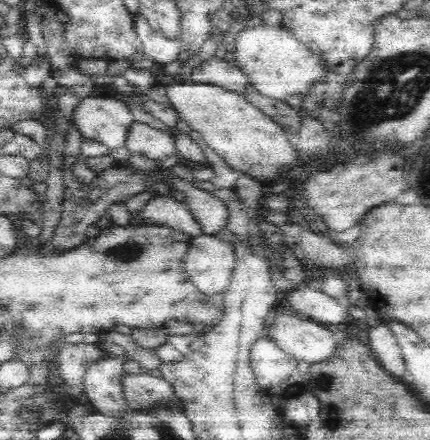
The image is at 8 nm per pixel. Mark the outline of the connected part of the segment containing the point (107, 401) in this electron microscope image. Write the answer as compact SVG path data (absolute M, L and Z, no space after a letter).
M102 355L85 363L83 384L92 411L121 416L129 409L121 388L125 360L126 356L110 358Z

